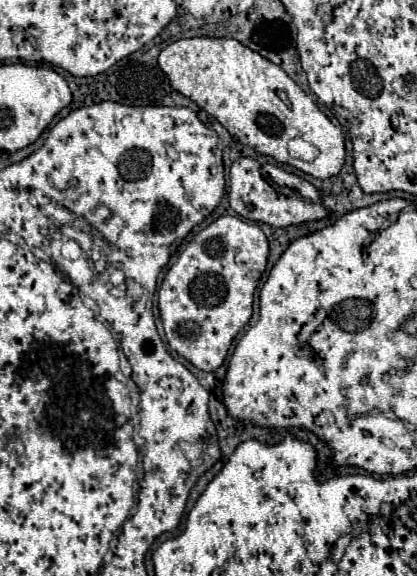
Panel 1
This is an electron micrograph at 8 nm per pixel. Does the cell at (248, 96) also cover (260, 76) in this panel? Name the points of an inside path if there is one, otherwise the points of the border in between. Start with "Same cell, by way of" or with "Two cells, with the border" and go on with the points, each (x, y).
Same cell, by way of (248, 89)

